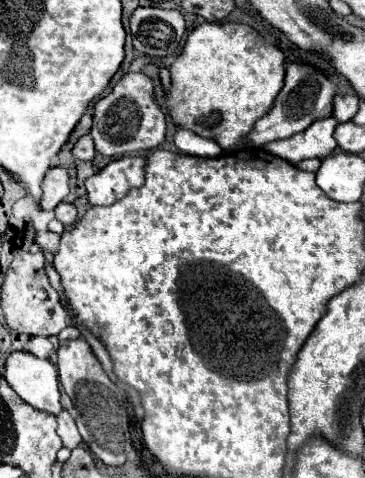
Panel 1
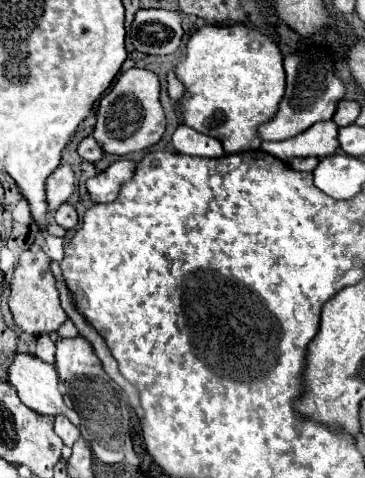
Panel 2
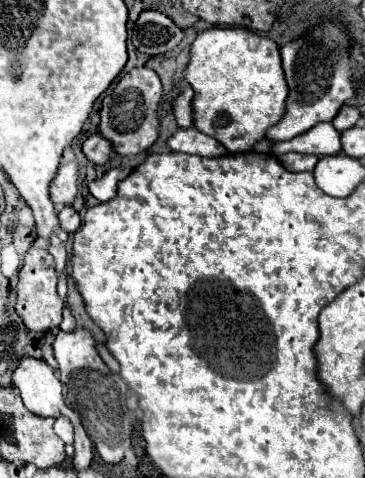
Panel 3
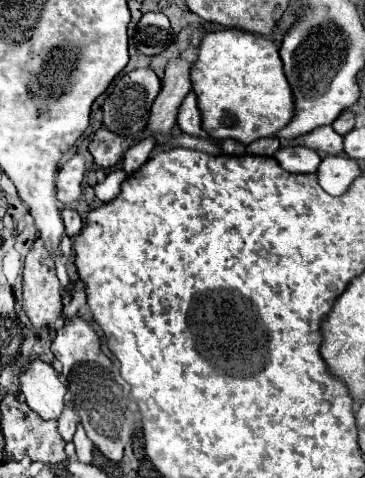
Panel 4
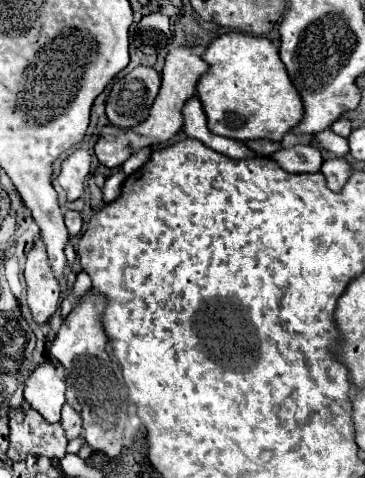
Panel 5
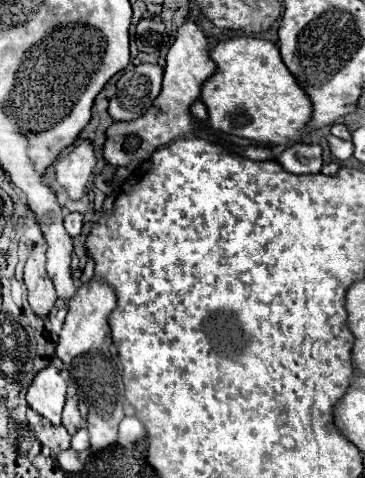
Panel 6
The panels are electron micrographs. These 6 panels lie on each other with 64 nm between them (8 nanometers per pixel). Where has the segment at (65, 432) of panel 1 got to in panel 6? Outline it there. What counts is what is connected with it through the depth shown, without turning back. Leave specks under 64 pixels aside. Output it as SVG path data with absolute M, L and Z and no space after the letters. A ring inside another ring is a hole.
M66 400L66 404L64 404L64 412L62 412L62 424L64 424L64 428L68 430L68 434L76 434L80 428L84 428L84 424L86 424L86 420L80 416L80 412L78 412L78 402L76 400Z

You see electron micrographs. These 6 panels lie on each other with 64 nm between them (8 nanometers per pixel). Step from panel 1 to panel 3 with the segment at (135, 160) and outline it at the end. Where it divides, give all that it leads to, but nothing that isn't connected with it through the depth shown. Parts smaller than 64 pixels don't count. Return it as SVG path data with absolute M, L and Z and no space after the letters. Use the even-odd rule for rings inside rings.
M120 164L116 168L110 168L102 178L88 182L88 190L98 202L108 202L116 198L116 186L128 174L130 174L130 164Z

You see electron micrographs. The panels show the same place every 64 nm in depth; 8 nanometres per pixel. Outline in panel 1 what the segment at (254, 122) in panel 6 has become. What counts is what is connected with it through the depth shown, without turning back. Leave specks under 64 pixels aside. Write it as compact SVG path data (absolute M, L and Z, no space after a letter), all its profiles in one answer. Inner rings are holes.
M204 22L188 36L182 54L170 66L170 78L172 86L166 92L166 106L172 122L178 128L214 140L222 150L238 150L252 124L272 108L274 96L284 84L284 54L246 24Z

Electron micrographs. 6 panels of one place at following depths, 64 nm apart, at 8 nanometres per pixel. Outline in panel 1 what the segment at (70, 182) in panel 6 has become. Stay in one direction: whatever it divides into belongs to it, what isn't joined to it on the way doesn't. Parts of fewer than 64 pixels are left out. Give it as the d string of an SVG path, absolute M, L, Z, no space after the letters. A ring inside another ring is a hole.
M50 168L42 180L42 198L40 208L42 210L54 210L68 194L68 172L64 168Z

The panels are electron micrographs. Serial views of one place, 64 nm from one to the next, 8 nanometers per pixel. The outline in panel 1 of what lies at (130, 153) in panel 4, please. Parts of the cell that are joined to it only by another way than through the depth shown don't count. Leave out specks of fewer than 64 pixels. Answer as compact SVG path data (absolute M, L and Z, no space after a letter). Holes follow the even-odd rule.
M128 72L124 74L118 84L112 88L112 92L104 98L100 98L94 104L94 122L90 128L90 136L94 138L94 148L102 156L124 156L130 152L142 152L152 150L164 140L166 120L160 112L158 104L152 96L152 80L146 74L140 72Z

